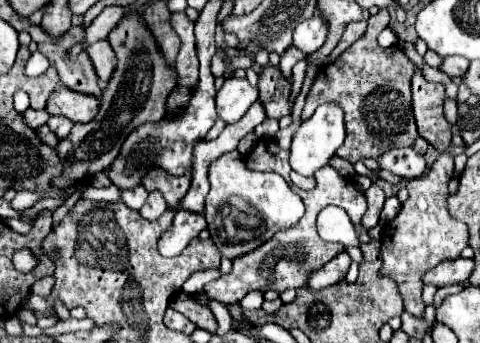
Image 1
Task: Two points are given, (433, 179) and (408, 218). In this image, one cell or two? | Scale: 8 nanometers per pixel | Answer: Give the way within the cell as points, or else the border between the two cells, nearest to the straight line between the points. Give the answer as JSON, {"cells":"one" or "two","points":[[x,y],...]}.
{"cells":"one","points":[[408,210]]}

